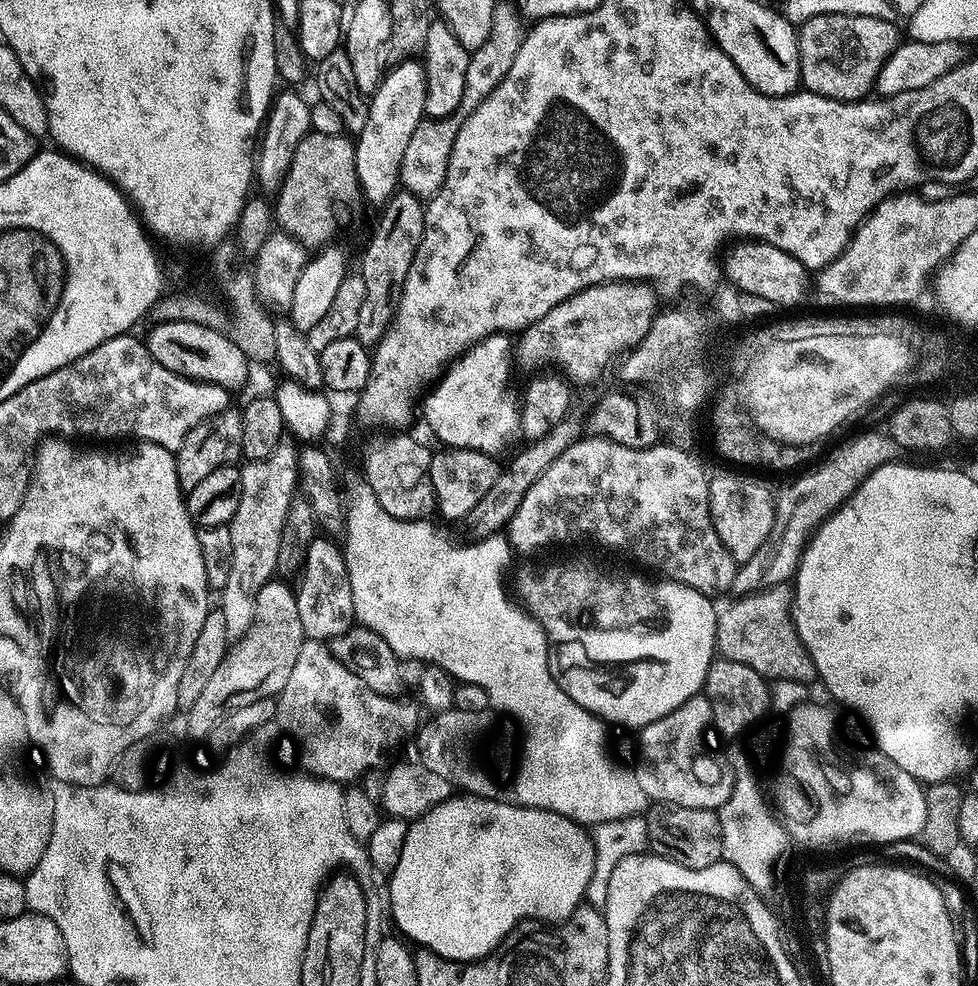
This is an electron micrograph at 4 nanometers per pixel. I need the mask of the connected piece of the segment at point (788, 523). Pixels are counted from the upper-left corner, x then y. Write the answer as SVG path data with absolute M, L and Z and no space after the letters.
M883 431L880 432L864 432L861 436L850 437L845 444L838 445L833 452L826 453L820 461L817 459L811 467L804 470L809 472L801 471L797 480L790 481L781 492L775 493L774 526L766 542L758 546L754 558L743 561L737 567L736 577L731 586L733 593L756 592L761 588L773 588L776 584L793 579L796 567L800 564L800 553L808 537L817 531L821 521L839 508L875 468L881 468L883 464L893 463L897 459L896 445L886 438Z

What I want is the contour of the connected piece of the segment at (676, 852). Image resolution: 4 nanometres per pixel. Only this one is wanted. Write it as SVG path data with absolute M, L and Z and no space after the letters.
M653 803L647 809L648 848L663 860L678 862L687 868L705 868L721 863L722 826L711 808L691 808L677 804Z

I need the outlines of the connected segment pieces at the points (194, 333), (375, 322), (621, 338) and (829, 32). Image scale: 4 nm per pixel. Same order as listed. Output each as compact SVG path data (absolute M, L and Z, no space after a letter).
M161 319L146 335L148 353L158 362L188 380L217 384L229 390L240 388L248 380L249 358L235 345L227 331L202 325L199 321L166 321Z
M397 190L389 198L387 204L383 205L380 221L376 224L376 229L372 232L372 237L368 240L368 245L364 248L364 257L360 260L358 275L362 282L366 282L366 299L362 301L362 310L358 317L355 338L365 346L375 346L386 334L386 330L391 328L392 319L396 317L396 307L400 304L400 296L404 293L404 283L407 275L410 274L410 266L414 262L414 254L424 237L424 210L426 204L423 199L405 190Z
M611 280L608 284L595 284L554 306L550 314L542 314L538 322L524 329L519 339L518 348L532 360L549 360L549 365L557 366L569 379L577 385L588 384L596 380L608 368L608 363L621 354L636 347L643 336L650 330L654 322L658 306L656 306L657 289L643 280Z
M818 14L805 20L798 28L800 83L803 91L835 100L855 102L865 99L873 91L882 66L898 47L896 26L891 20L846 14Z

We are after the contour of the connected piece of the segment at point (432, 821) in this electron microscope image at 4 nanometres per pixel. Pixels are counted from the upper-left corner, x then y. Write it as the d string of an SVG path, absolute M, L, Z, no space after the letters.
M456 796L409 823L402 858L388 884L388 904L401 937L444 960L475 962L491 957L523 916L541 916L556 926L581 907L596 865L589 829L550 810L504 803L503 799Z

